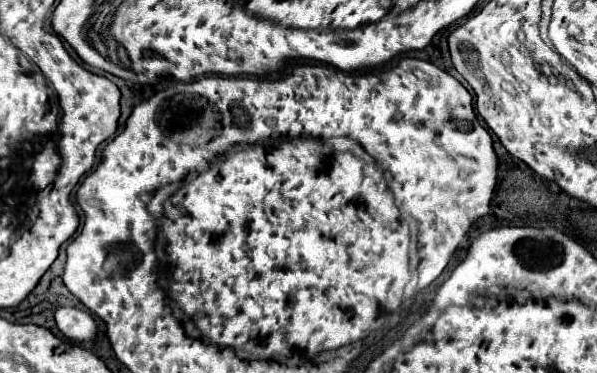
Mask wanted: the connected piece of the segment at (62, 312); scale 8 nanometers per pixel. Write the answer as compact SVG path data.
M58 308L56 312L56 326L60 332L70 340L90 340L96 336L96 322L94 318L78 308Z

